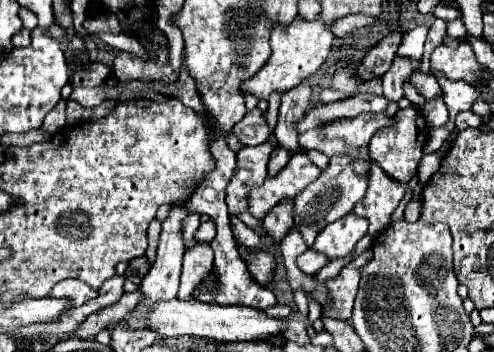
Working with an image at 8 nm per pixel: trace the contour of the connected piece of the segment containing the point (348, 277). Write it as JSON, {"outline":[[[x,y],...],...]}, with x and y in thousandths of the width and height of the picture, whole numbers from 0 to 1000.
{"outline":[[[753,707],[733,713],[729,724],[717,724],[713,741],[688,770],[684,787],[664,793],[664,821],[672,861],[652,878],[656,895],[672,895],[676,906],[704,912],[713,901],[713,866],[729,804],[729,764],[753,736]]]}

